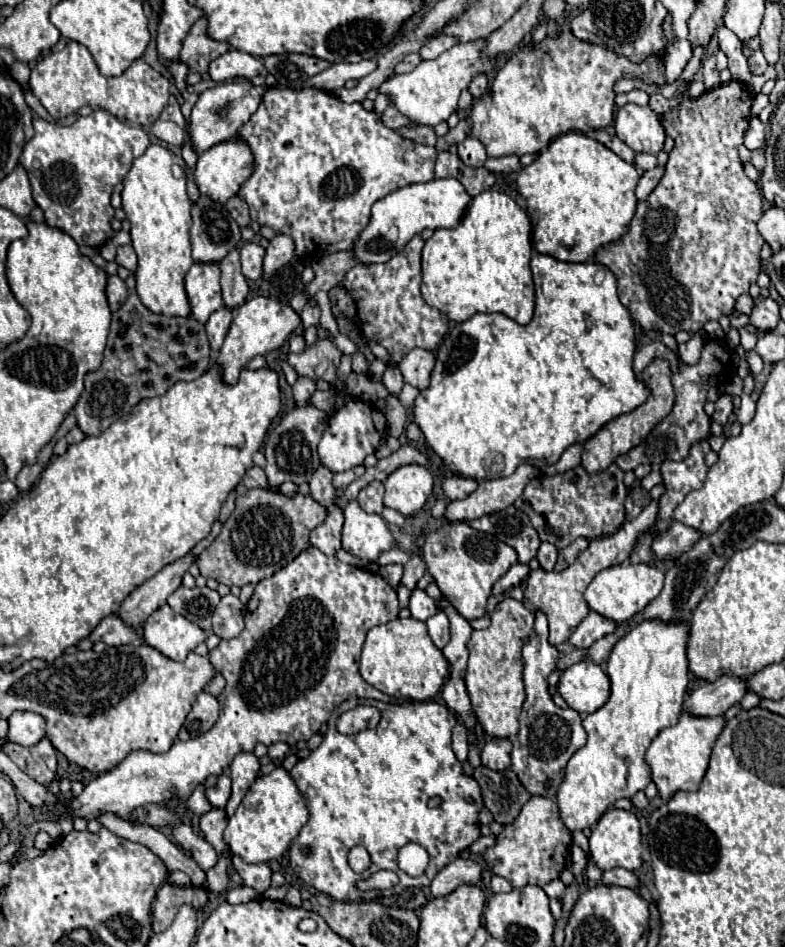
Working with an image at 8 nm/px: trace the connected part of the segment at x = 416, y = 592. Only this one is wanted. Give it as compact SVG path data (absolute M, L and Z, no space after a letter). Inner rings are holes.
M413 589L411 601L409 601L409 611L411 617L417 621L427 621L437 613L437 603L423 591L423 589Z

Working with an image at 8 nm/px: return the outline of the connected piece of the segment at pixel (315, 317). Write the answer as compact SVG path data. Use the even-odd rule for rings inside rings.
M307 303L307 305L305 305L305 309L303 309L303 313L301 313L303 327L317 325L317 323L319 323L319 315L321 315L321 309L319 309L319 305L317 305L317 303L315 303L315 305Z

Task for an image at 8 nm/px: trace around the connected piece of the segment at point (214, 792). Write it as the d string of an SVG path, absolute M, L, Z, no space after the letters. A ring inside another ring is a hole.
M223 773L223 775L219 775L217 785L207 791L207 799L211 801L213 807L223 809L227 805L229 797L231 797L231 777L227 773Z

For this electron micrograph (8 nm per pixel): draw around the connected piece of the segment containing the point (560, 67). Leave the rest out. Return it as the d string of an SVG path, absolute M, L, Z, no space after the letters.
M559 33L555 39L547 37L533 49L521 47L497 71L491 91L471 107L471 137L477 137L485 145L487 157L521 157L543 151L563 133L587 133L611 125L615 107L613 83L617 79L639 77L663 85L663 69L655 57L635 65L603 47L579 41L573 33Z

